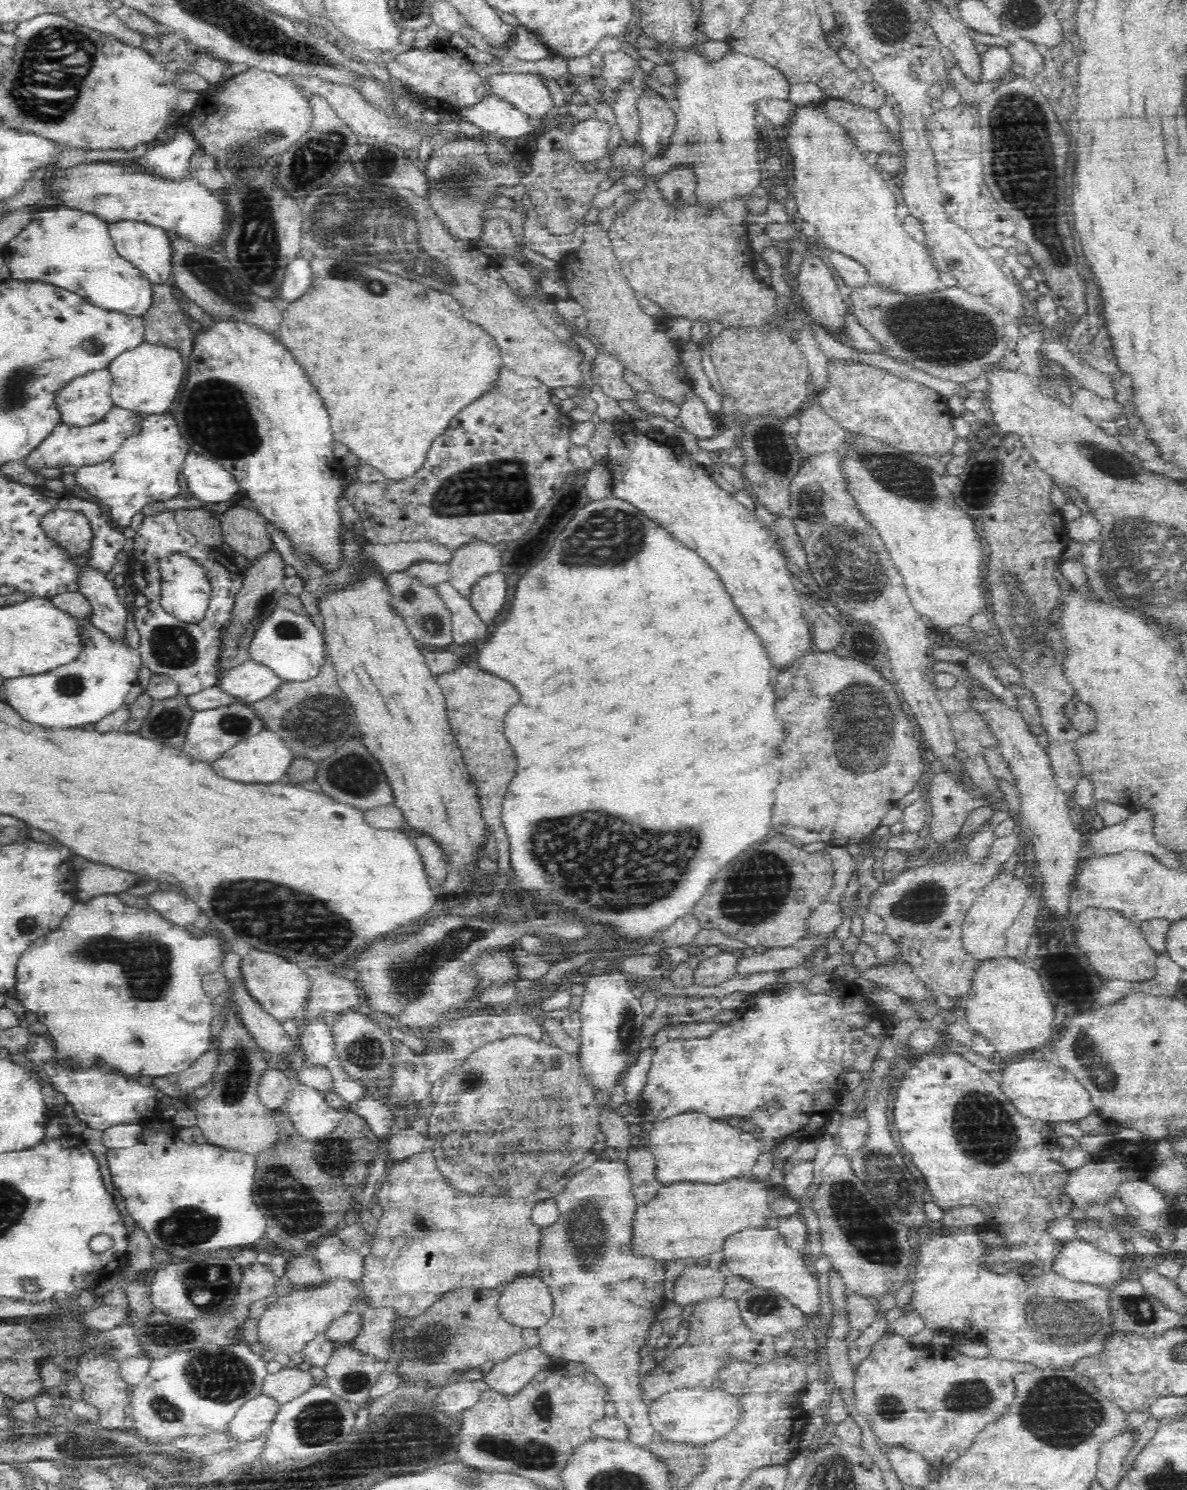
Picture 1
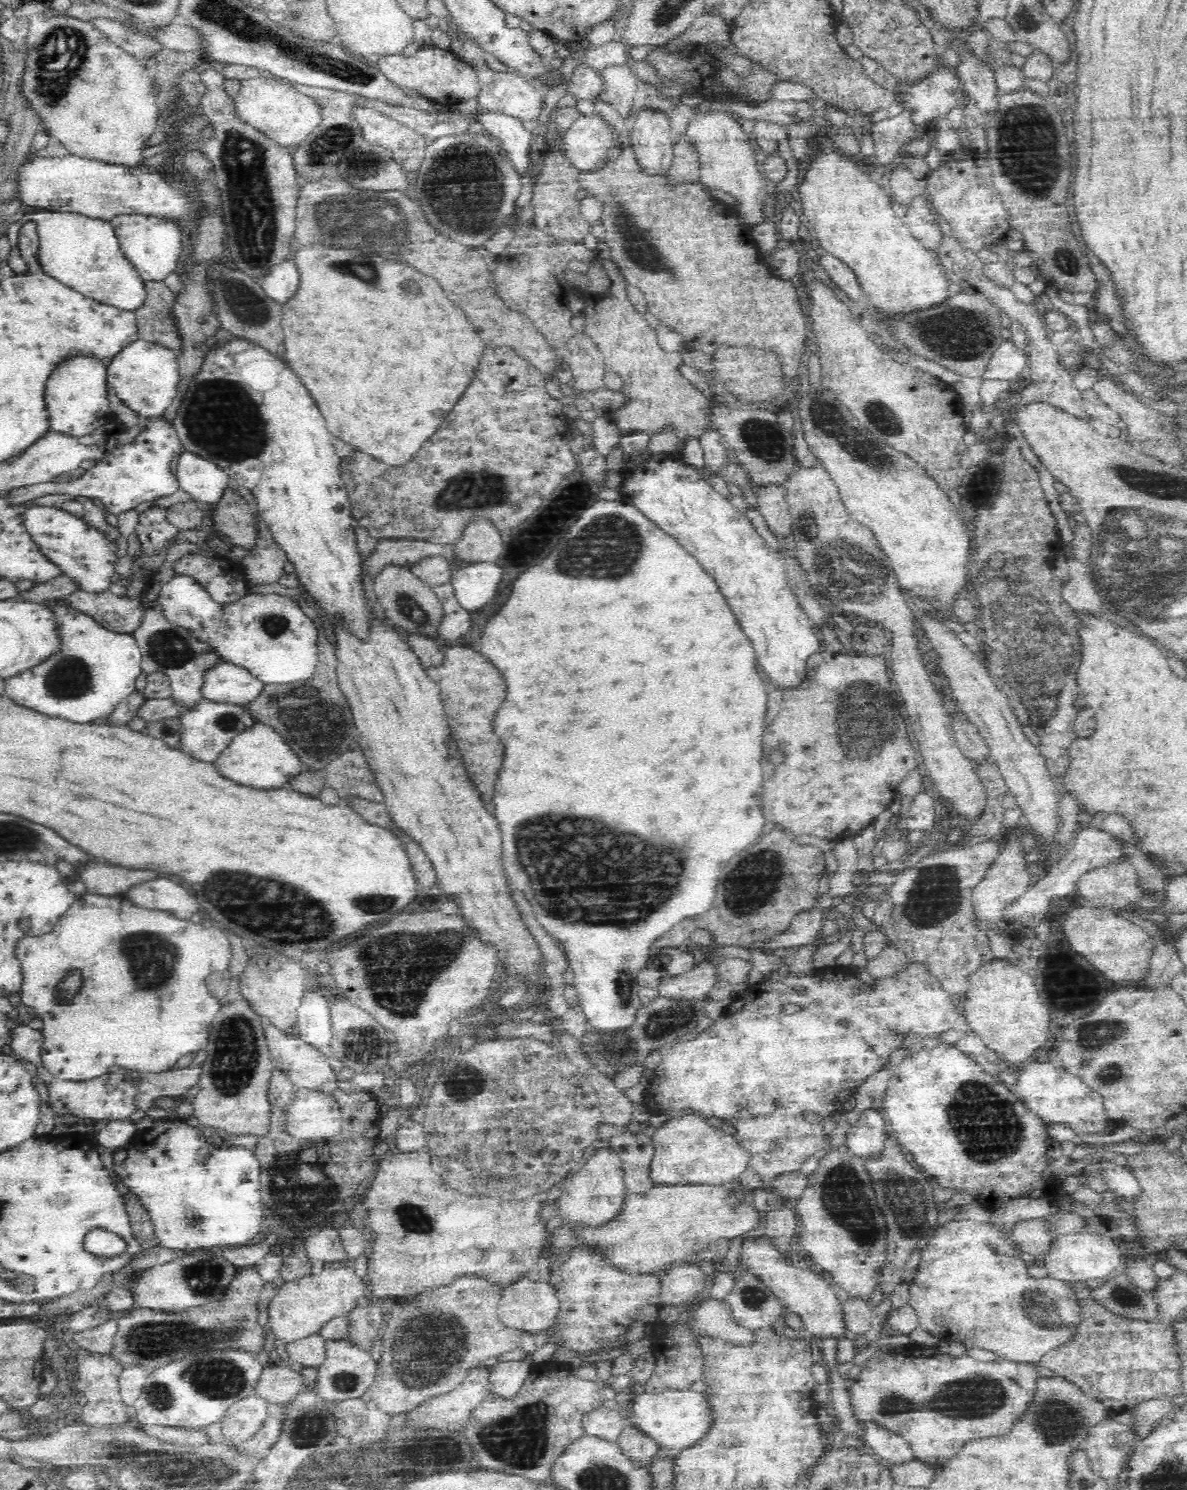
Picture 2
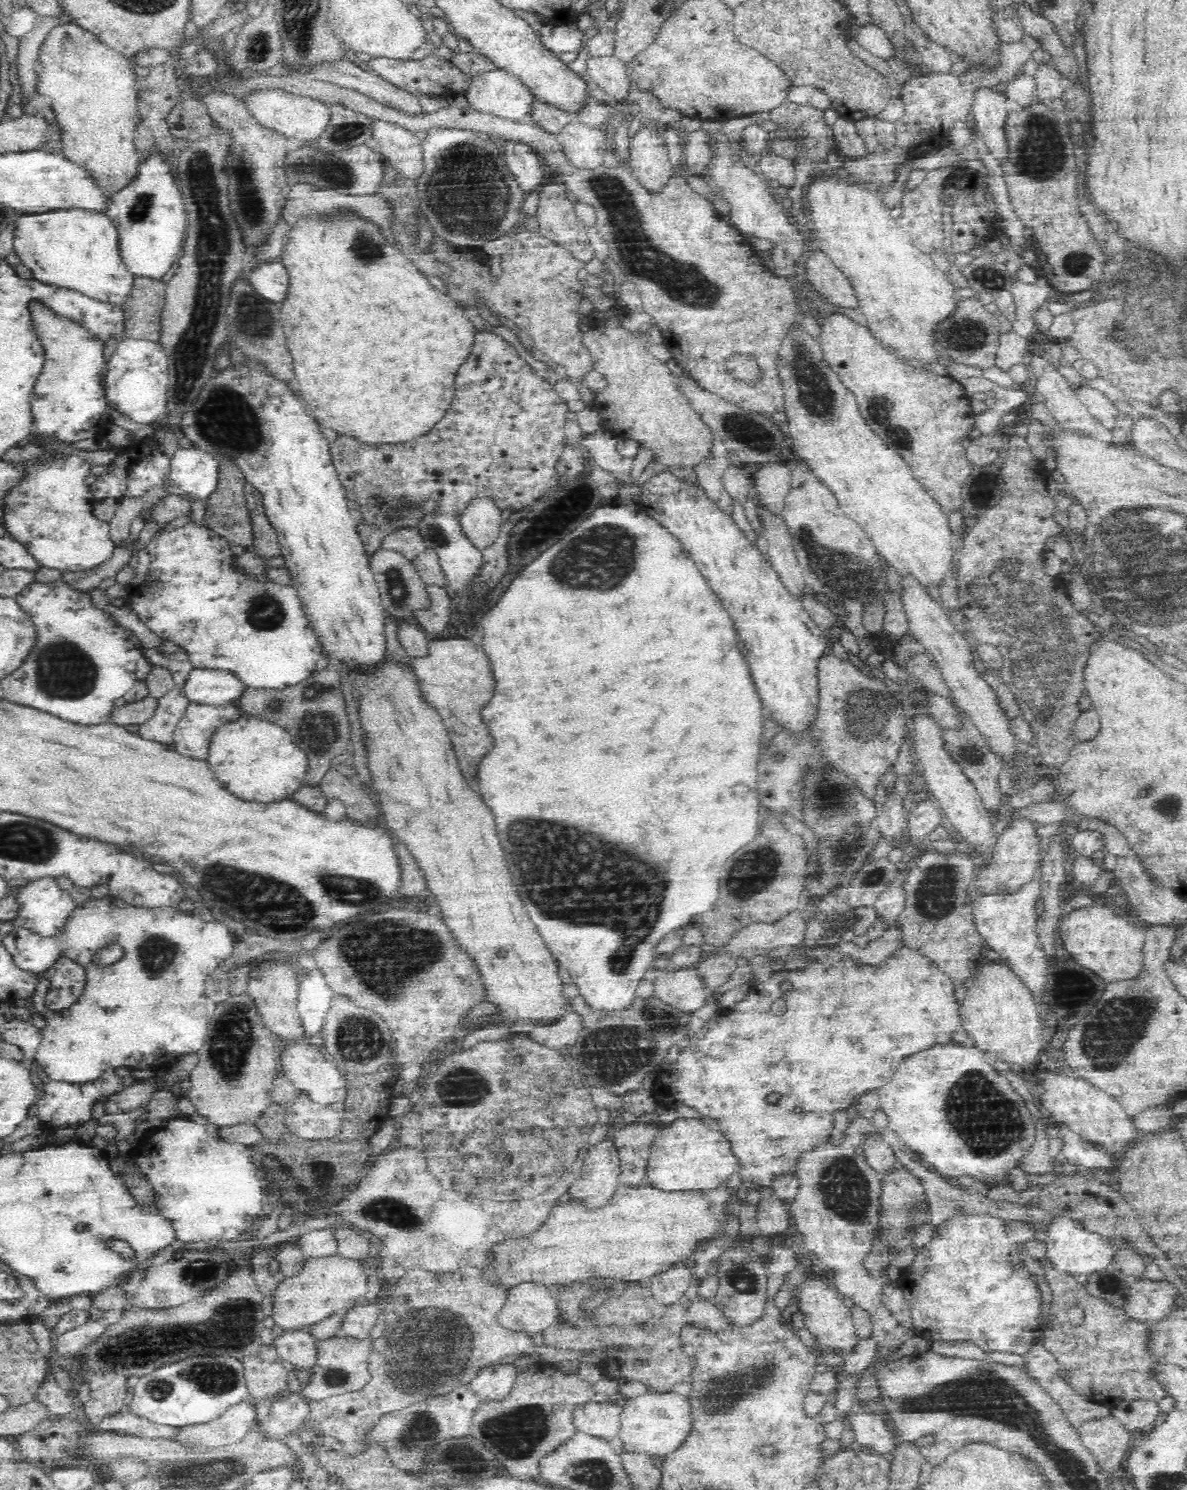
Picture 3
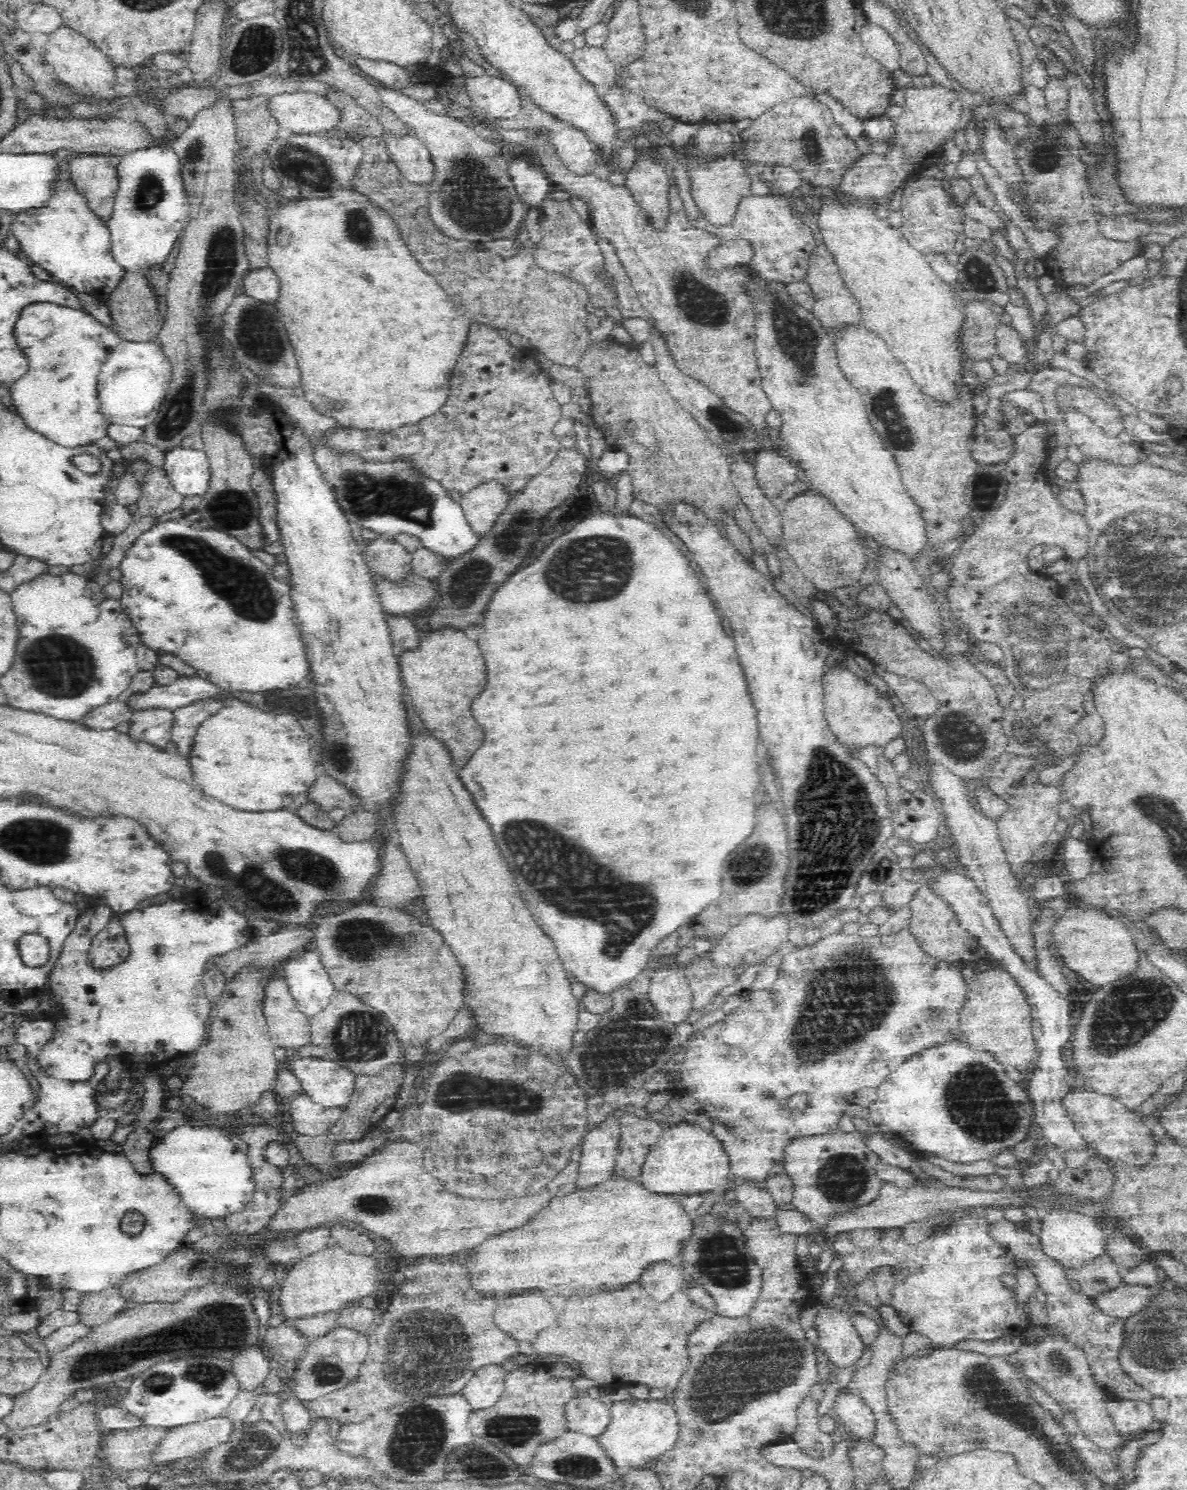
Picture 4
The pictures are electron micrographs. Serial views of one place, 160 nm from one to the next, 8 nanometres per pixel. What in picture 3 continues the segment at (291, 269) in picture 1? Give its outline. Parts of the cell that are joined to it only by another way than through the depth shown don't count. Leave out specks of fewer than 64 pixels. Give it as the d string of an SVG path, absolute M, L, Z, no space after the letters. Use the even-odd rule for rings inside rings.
M279 261L258 265L250 274L249 282L258 294L270 302L282 302L289 284L288 274Z

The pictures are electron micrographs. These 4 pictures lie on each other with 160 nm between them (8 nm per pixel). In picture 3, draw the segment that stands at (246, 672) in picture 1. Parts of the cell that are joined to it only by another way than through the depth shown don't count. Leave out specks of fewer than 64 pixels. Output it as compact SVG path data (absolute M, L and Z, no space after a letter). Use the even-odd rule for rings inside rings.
M192 669L179 692L187 702L219 705L234 703L246 688L231 672L215 669Z

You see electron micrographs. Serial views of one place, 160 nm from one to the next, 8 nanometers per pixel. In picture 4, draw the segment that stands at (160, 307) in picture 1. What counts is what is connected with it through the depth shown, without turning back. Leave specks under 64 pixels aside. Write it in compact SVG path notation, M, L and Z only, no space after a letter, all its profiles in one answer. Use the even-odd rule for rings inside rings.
M125 272L114 290L104 300L110 310L111 327L123 338L130 342L150 342L156 338L165 322L159 314L155 296L143 272Z

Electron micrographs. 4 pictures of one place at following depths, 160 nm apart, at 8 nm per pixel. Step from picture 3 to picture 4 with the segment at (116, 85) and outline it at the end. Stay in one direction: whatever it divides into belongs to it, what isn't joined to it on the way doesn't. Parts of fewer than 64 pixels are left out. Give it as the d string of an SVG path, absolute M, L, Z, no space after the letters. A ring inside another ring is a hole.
M62 26L48 35L44 48L43 60L52 66L58 81L70 85L80 96L98 97L110 104L116 100L116 72L112 70L112 62L106 54L100 52L94 42L74 30ZM74 153L65 165L90 210L105 226L112 218L115 190L118 188L116 161L116 158L104 154Z

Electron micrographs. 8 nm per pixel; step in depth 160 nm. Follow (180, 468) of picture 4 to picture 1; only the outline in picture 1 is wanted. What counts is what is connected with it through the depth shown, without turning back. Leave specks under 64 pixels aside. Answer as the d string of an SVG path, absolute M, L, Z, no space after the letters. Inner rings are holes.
M190 452L183 460L187 489L193 498L208 504L226 502L240 492L240 485L221 464Z

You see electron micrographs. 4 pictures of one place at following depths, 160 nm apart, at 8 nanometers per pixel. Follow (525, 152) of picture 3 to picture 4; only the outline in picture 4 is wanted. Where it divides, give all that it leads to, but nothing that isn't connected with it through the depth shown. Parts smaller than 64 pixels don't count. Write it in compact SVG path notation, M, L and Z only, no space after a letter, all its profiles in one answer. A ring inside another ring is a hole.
M518 158L509 164L509 173L517 193L527 209L540 209L549 198L552 182L547 175L536 170L528 161Z

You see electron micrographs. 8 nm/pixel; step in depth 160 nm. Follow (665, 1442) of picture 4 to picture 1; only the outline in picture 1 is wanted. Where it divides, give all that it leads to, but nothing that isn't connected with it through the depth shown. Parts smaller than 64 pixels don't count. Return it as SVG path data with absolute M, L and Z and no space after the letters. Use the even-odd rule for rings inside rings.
M702 1387L692 1390L674 1389L662 1393L656 1400L647 1405L647 1419L655 1432L662 1434L664 1442L683 1443L690 1447L702 1448L718 1438L722 1432L730 1432L730 1424L736 1424L738 1418L737 1402L726 1396L722 1390L704 1390Z

